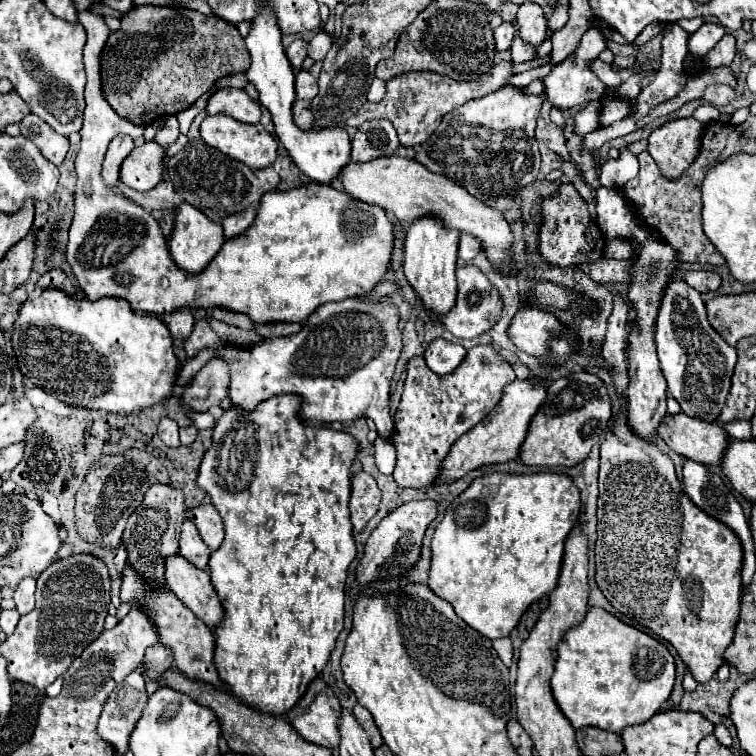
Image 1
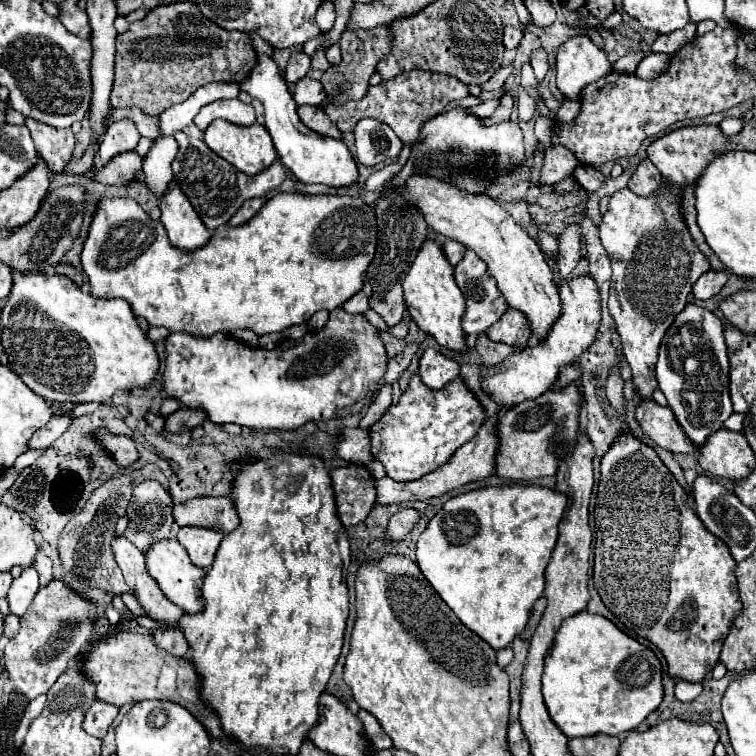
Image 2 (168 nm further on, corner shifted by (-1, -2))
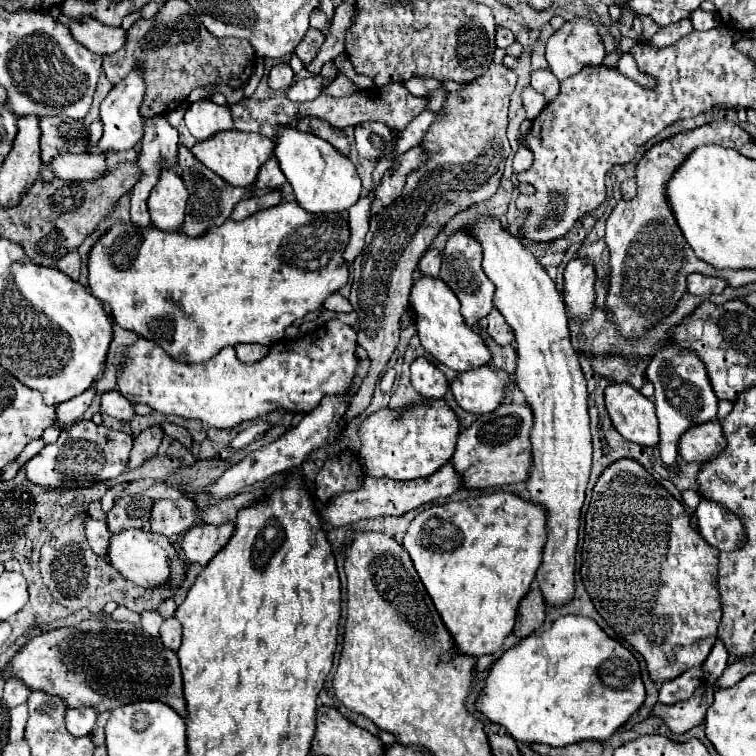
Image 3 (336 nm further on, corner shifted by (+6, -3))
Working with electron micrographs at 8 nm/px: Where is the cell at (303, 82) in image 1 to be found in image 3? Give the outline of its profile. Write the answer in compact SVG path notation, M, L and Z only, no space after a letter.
M309 76L303 78L299 82L295 82L289 90L287 90L287 98L293 102L307 102L317 98L323 92L323 76Z

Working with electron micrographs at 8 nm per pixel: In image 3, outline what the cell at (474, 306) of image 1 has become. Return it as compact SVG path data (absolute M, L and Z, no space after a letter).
M465 228L453 232L447 242L445 242L445 248L441 252L443 260L441 260L441 272L439 272L439 278L455 292L455 296L459 298L461 302L461 314L463 318L473 324L477 322L479 318L487 316L493 308L493 294L495 294L495 286L493 282L485 276L485 272L481 270L481 246L479 246L479 240L475 240L473 234L465 232Z

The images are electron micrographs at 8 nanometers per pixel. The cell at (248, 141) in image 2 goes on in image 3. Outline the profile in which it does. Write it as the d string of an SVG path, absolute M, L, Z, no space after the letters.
M227 130L227 132L219 132L215 138L197 142L191 148L191 154L209 170L213 170L219 178L223 178L227 184L231 186L253 186L257 180L257 172L259 168L265 164L265 160L271 156L273 152L273 140L255 134L255 132L237 132L237 130Z

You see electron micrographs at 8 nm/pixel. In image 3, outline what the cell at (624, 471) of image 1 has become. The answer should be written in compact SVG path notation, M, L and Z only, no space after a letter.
M617 460L597 480L591 504L585 514L585 536L581 548L581 578L597 612L615 630L627 638L647 662L653 682L661 684L681 676L693 666L701 666L715 642L697 642L717 634L721 604L717 592L717 556L703 536L691 528L689 514L679 508L673 496L635 460Z

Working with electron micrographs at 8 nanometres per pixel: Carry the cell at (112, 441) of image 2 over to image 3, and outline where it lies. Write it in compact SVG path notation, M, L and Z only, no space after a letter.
M77 420L77 424L61 430L57 442L47 444L39 454L25 462L23 470L27 480L41 486L43 490L89 488L97 482L117 478L119 474L123 474L131 446L133 438L125 432L111 430L107 426L97 426L91 420Z

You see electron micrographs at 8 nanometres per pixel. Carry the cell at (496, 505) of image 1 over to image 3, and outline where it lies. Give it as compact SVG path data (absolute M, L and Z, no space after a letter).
M509 492L435 504L413 518L403 538L403 546L411 554L415 570L453 638L455 652L483 656L501 650L503 640L513 632L519 600L529 592L535 572L541 566L541 550L547 536L545 526L547 520L543 508Z

